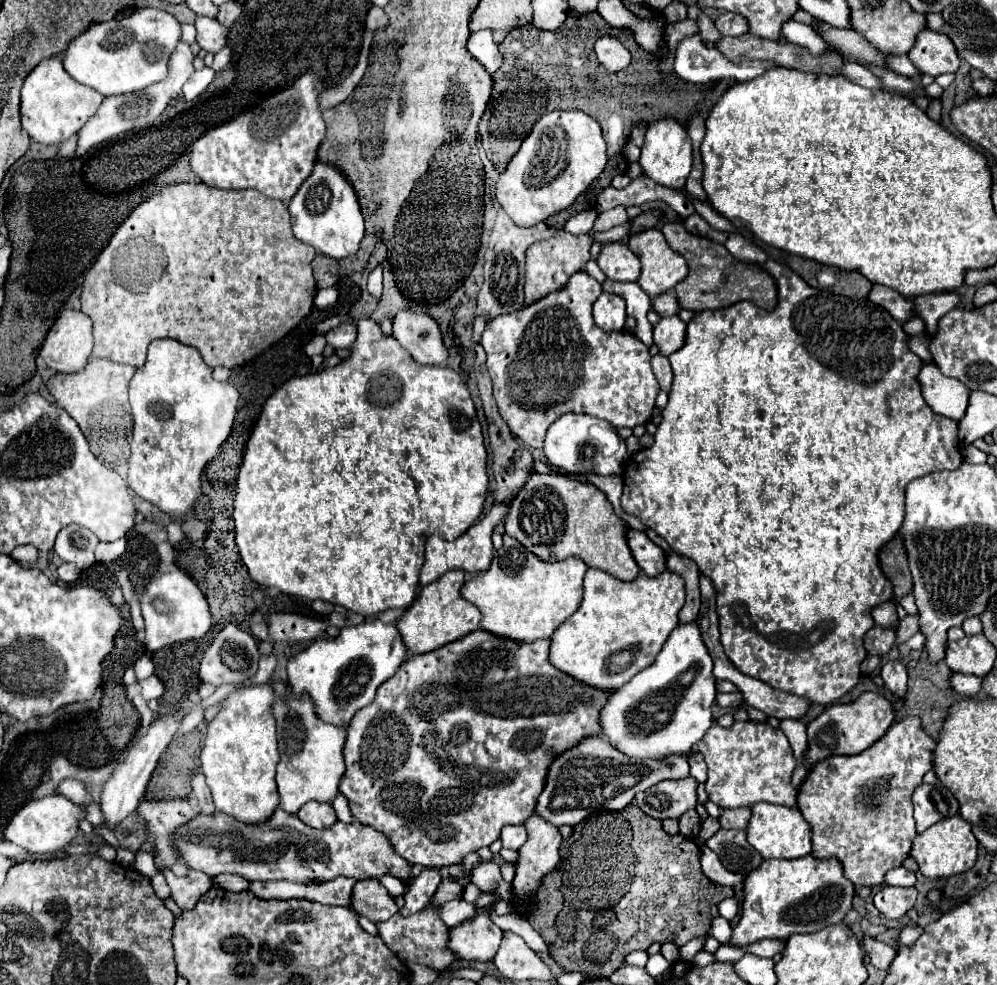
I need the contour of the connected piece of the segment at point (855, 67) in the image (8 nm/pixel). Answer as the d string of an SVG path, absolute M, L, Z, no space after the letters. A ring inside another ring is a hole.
M845 62L843 76L845 76L845 78L849 78L851 82L855 82L855 84L863 86L863 88L869 88L869 90L883 90L879 76L875 76L875 74L873 74L871 70L867 70L867 68L861 68L859 64Z

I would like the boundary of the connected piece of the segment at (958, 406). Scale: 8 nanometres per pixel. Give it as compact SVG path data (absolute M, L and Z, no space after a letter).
M923 362L919 372L921 392L933 412L961 422L967 410L969 390L955 378L943 376L931 362Z

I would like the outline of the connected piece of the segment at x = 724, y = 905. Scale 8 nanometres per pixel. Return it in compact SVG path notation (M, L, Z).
M727 898L727 900L723 900L719 904L719 916L723 916L729 922L737 916L737 902L735 902L735 898Z

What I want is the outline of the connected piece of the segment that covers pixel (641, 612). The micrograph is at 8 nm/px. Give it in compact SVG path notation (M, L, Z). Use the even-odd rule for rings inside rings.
M589 568L585 574L583 602L551 636L549 660L555 668L573 676L573 680L613 694L637 672L655 662L655 656L679 622L677 614L683 604L685 584L669 570L657 578L641 572L633 582L621 582L607 572ZM623 650L633 654L633 660L625 668L611 662L611 656Z

